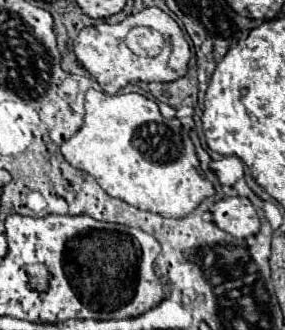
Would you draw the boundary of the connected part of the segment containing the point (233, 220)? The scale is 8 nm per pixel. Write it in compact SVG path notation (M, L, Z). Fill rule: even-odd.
M224 198L214 206L214 224L232 234L234 238L246 238L260 230L260 218L248 198Z

